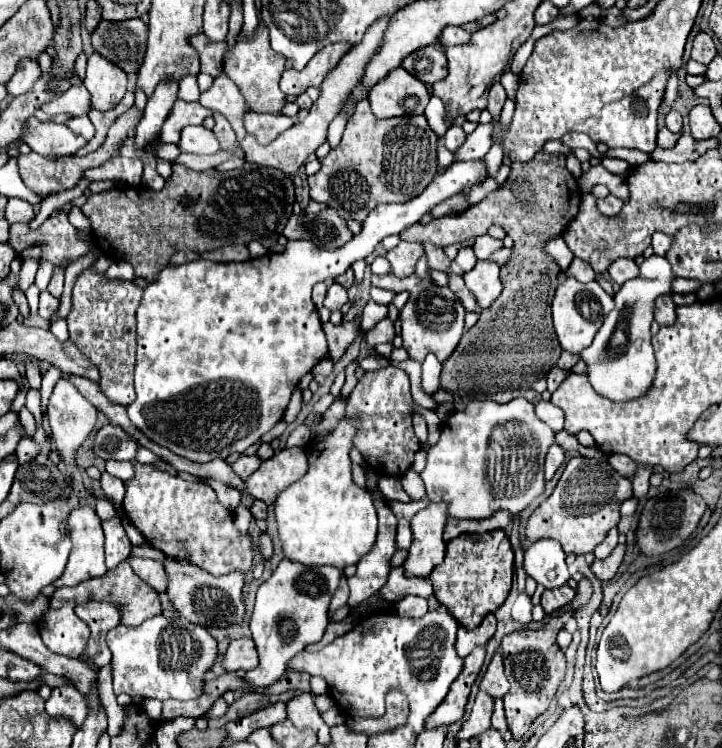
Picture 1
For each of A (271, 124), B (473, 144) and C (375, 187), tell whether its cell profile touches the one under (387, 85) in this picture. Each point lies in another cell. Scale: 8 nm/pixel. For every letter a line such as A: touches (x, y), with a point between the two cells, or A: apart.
A: apart
B: apart
C: touches (389, 117)

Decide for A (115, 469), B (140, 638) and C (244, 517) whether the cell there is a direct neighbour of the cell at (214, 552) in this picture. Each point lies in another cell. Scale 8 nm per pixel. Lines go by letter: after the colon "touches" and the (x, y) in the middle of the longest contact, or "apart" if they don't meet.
A: touches (133, 471)
B: apart
C: touches (235, 527)

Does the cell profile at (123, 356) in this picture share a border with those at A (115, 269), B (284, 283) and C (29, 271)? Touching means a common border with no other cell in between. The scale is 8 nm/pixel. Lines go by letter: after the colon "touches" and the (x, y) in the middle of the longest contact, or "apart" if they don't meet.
A: touches (116, 279)
B: touches (135, 349)
C: apart

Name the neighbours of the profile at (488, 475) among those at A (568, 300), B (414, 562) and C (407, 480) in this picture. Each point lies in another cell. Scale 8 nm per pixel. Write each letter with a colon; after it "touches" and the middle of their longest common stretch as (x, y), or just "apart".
A: apart
B: touches (441, 502)
C: touches (423, 485)

